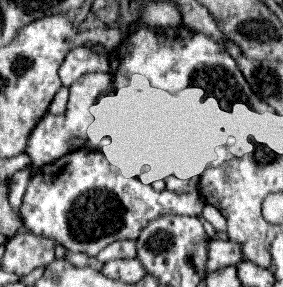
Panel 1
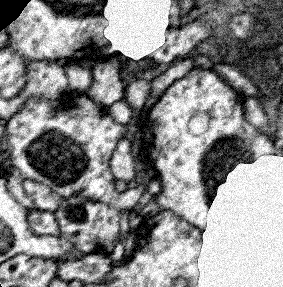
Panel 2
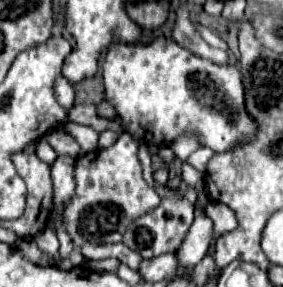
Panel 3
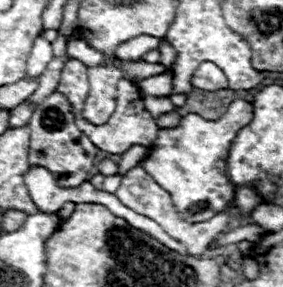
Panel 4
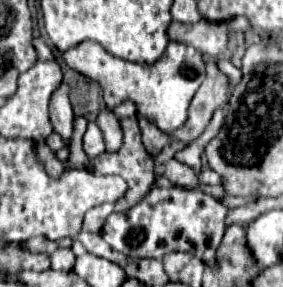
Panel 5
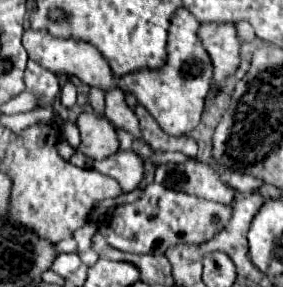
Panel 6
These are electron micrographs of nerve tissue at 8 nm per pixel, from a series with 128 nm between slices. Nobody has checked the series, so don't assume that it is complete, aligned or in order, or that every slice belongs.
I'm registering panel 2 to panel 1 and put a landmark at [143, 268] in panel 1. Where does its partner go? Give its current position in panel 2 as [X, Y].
[48, 225]

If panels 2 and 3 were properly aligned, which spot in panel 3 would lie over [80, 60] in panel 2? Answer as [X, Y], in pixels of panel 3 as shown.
[38, 136]

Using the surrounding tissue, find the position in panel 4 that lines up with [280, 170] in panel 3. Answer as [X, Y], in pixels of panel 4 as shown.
[84, 272]

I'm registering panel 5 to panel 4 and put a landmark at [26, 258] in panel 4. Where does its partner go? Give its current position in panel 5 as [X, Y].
[279, 230]

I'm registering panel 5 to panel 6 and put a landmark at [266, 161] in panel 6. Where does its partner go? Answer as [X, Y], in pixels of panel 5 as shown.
[266, 161]

